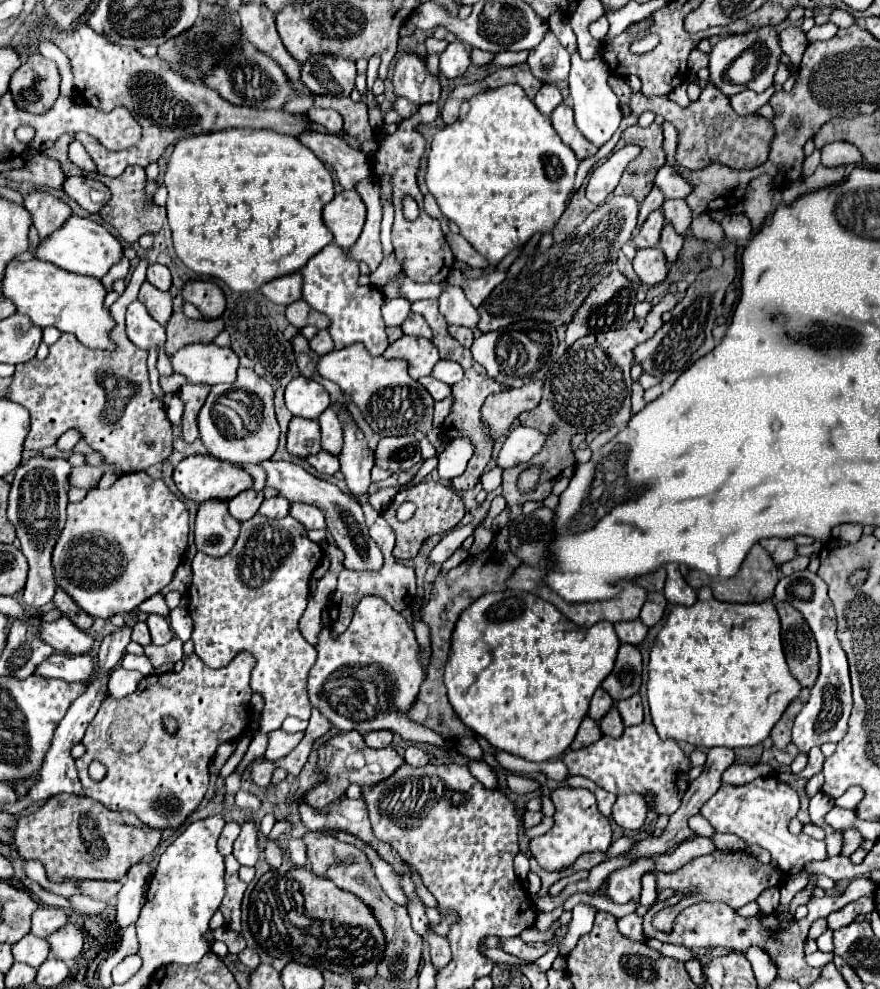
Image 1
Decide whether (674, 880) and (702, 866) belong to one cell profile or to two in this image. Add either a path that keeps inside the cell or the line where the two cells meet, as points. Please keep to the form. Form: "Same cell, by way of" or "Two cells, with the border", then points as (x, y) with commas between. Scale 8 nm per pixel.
Same cell, by way of (688, 872)

